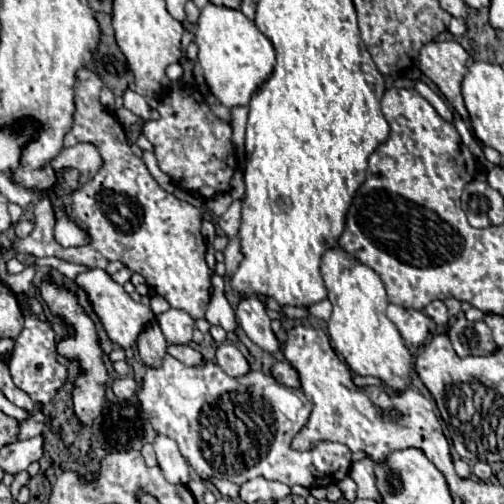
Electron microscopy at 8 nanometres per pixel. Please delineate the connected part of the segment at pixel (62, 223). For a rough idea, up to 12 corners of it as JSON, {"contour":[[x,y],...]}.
{"contour":[[63,208],[55,212],[55,240],[63,246],[83,246],[89,236]]}

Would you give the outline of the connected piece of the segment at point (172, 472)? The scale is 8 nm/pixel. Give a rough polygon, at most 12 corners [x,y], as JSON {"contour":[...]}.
{"contour":[[157,436],[159,468],[167,482],[187,486],[189,466],[171,438]]}

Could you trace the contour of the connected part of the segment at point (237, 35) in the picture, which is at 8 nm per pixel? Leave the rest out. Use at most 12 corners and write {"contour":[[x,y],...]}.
{"contour":[[207,4],[195,42],[211,94],[247,106],[275,66],[241,10]]}

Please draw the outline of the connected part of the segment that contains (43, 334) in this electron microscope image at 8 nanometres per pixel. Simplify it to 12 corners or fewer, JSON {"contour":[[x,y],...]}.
{"contour":[[25,318],[9,370],[33,402],[67,378],[45,320]]}

